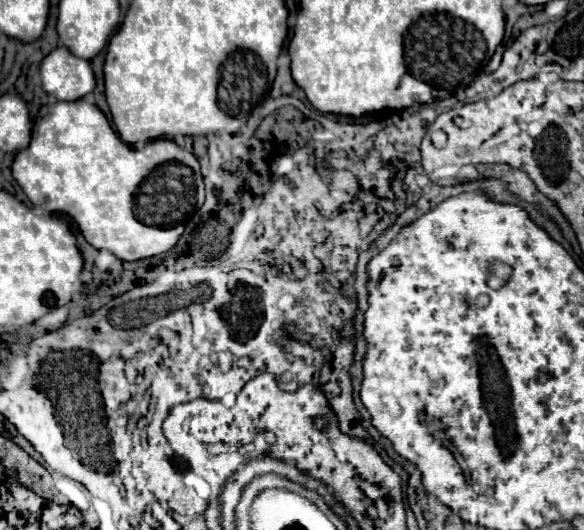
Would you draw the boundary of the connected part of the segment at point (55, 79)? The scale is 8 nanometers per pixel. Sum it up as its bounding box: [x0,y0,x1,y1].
[41,47,96,101]

